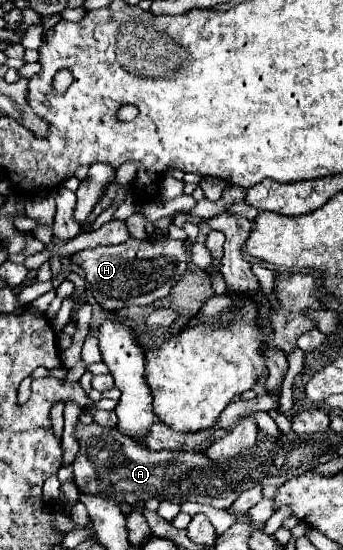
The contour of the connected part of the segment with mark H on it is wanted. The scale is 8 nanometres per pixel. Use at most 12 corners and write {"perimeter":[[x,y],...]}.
{"perimeter":[[129,239],[69,259],[105,311],[169,295],[183,241]]}

